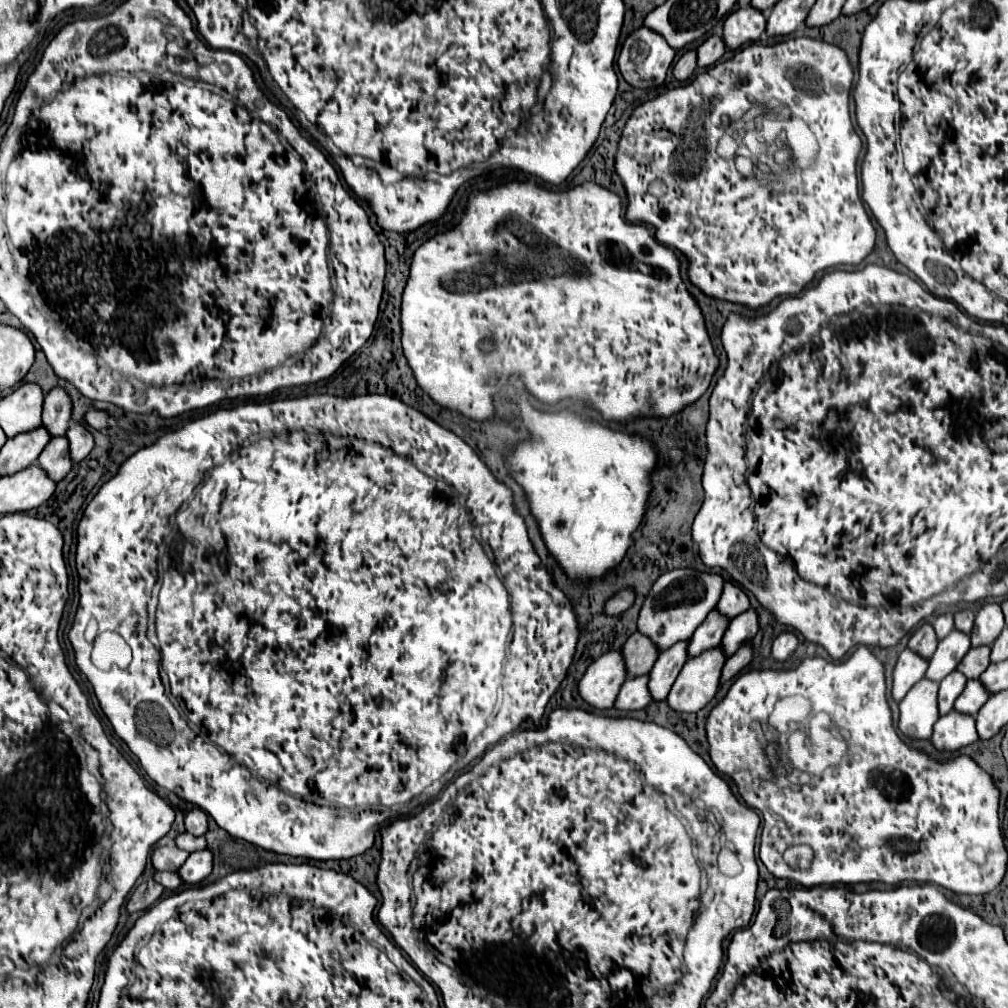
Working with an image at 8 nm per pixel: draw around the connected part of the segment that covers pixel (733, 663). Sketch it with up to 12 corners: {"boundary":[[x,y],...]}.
{"boundary":[[742,646],[722,668],[720,684],[752,660],[752,646]]}

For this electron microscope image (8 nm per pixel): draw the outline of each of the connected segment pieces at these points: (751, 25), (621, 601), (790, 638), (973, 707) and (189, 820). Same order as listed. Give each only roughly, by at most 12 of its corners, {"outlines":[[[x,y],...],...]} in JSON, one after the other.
{"outlines":[[[748,6],[724,22],[724,44],[738,50],[758,42],[766,28],[760,10]],[[620,590],[604,604],[606,616],[618,616],[634,602],[632,590]],[[784,632],[774,640],[772,658],[786,662],[798,646],[796,636]],[[970,680],[954,710],[976,716],[988,700],[980,680]],[[198,808],[184,818],[186,832],[204,836],[208,816]]]}

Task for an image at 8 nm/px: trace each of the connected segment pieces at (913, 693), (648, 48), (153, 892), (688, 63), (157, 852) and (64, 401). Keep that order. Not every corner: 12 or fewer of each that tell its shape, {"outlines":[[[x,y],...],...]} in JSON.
{"outlines":[[[922,678],[900,702],[900,732],[928,740],[938,682]],[[642,26],[624,40],[618,70],[630,86],[664,82],[674,54]],[[154,880],[136,886],[126,912],[150,908],[164,888]],[[684,52],[674,78],[684,82],[696,70],[696,52]],[[158,846],[150,862],[158,872],[174,872],[188,858],[176,846]],[[62,388],[46,394],[42,424],[52,438],[66,434],[72,402]]]}

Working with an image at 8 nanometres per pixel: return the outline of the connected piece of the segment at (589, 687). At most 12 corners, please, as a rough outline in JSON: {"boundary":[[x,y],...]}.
{"boundary":[[610,650],[588,666],[578,692],[588,706],[614,706],[626,668]]}

